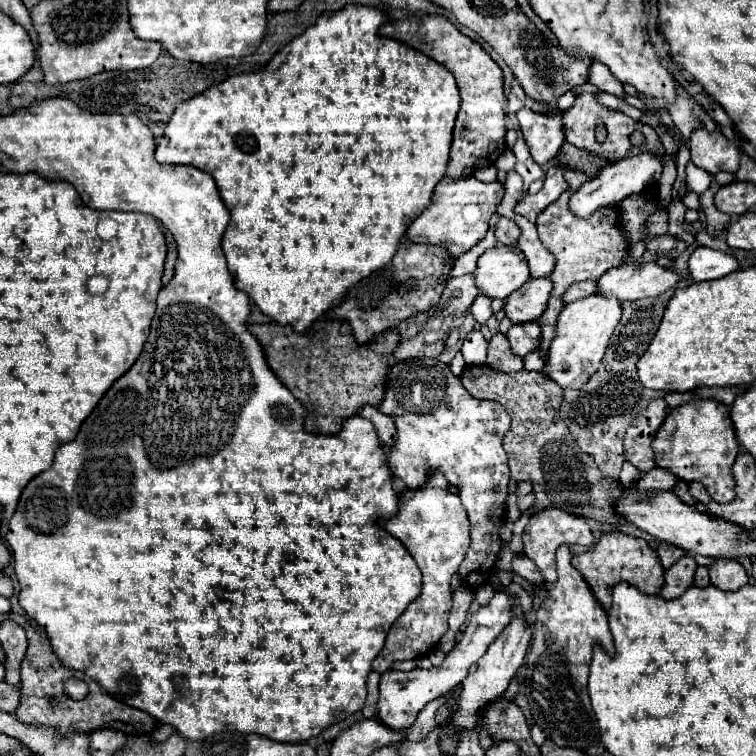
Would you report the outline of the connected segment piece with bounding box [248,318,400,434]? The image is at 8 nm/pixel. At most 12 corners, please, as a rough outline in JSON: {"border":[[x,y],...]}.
{"border":[[344,320],[318,334],[250,324],[274,374],[304,404],[306,430],[384,398],[400,336],[364,346]]}

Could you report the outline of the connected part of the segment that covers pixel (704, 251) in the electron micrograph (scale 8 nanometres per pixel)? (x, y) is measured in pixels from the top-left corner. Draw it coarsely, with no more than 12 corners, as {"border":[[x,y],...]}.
{"border":[[700,246],[688,268],[694,282],[732,274],[738,260],[730,252]]}

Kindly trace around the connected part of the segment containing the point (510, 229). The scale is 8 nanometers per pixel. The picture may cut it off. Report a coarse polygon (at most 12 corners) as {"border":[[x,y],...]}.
{"border":[[500,218],[496,238],[512,246],[520,238],[514,220]]}

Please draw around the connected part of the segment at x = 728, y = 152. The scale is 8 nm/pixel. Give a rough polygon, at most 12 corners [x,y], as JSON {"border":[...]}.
{"border":[[694,130],[692,162],[710,174],[734,174],[740,152],[718,130]]}

